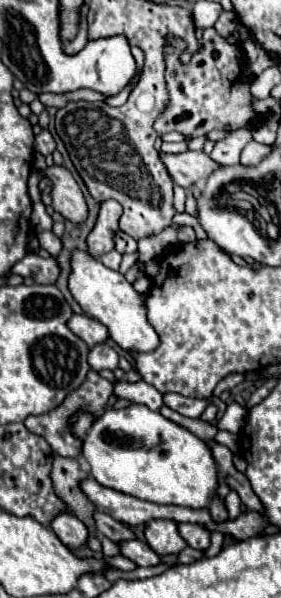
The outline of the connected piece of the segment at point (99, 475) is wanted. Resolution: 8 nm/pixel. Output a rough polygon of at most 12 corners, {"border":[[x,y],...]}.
{"border":[[145,405],[107,409],[83,439],[103,487],[201,509],[211,451]]}

